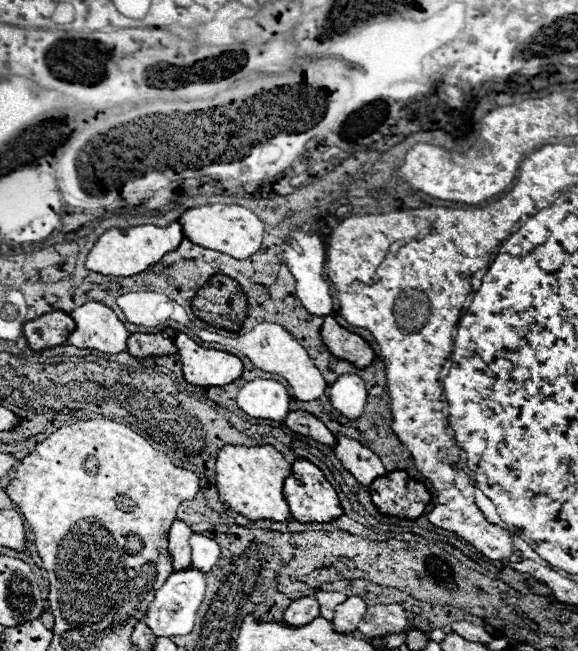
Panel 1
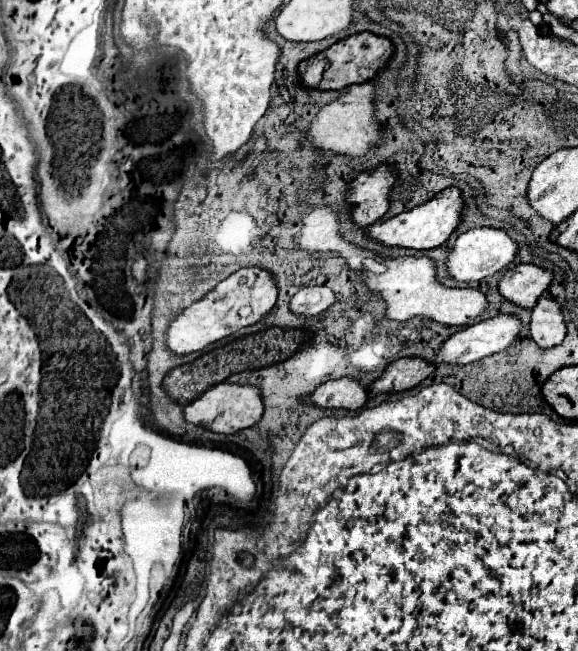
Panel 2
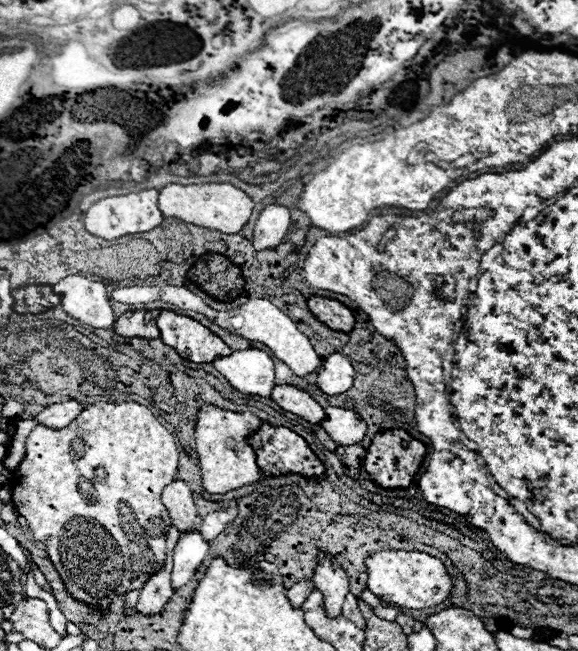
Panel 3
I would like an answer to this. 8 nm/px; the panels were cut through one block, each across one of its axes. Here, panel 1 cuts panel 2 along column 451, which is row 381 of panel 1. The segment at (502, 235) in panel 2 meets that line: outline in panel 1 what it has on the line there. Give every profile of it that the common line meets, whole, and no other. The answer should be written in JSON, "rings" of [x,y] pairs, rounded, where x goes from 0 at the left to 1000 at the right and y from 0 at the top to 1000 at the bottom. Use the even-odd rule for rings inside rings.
{"rings":[[[443,581],[412,599],[412,624],[433,642],[491,648],[502,633],[502,608],[484,587]]]}

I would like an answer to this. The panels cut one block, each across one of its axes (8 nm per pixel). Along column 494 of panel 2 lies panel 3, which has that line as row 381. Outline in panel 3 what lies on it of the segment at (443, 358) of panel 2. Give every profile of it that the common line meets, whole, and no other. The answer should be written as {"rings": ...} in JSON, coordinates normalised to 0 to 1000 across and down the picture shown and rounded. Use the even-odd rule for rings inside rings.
{"rings":[[[588,541],[571,544],[550,568],[550,596],[561,605],[592,605],[609,596],[612,587],[612,565],[606,550]]]}

